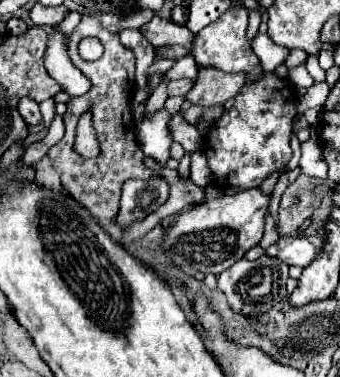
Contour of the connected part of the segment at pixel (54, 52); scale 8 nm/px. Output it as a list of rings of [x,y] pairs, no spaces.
[[[57,30],[51,32],[47,52],[45,52],[45,68],[49,76],[55,78],[57,84],[61,84],[61,88],[69,96],[81,96],[91,88],[91,82],[83,76],[79,68],[71,64],[67,44],[69,40],[63,32],[57,32]]]

